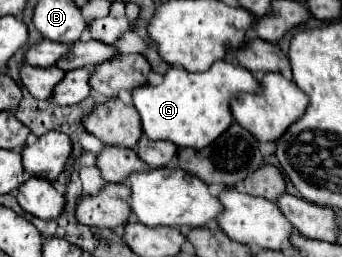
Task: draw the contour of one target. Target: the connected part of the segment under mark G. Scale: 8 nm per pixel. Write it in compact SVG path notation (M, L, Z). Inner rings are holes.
M216 61L208 71L188 73L184 69L170 67L164 73L160 85L142 85L132 89L132 103L140 115L142 131L150 139L172 141L176 147L202 149L222 135L232 123L230 101L240 91L258 91L258 79L232 61Z

